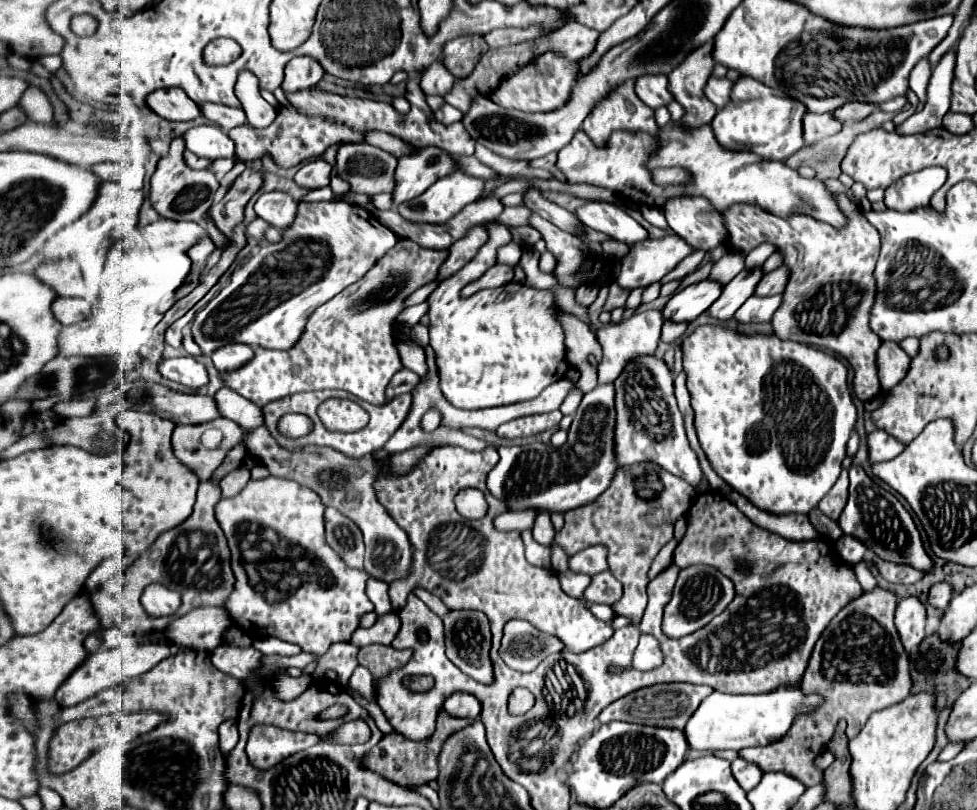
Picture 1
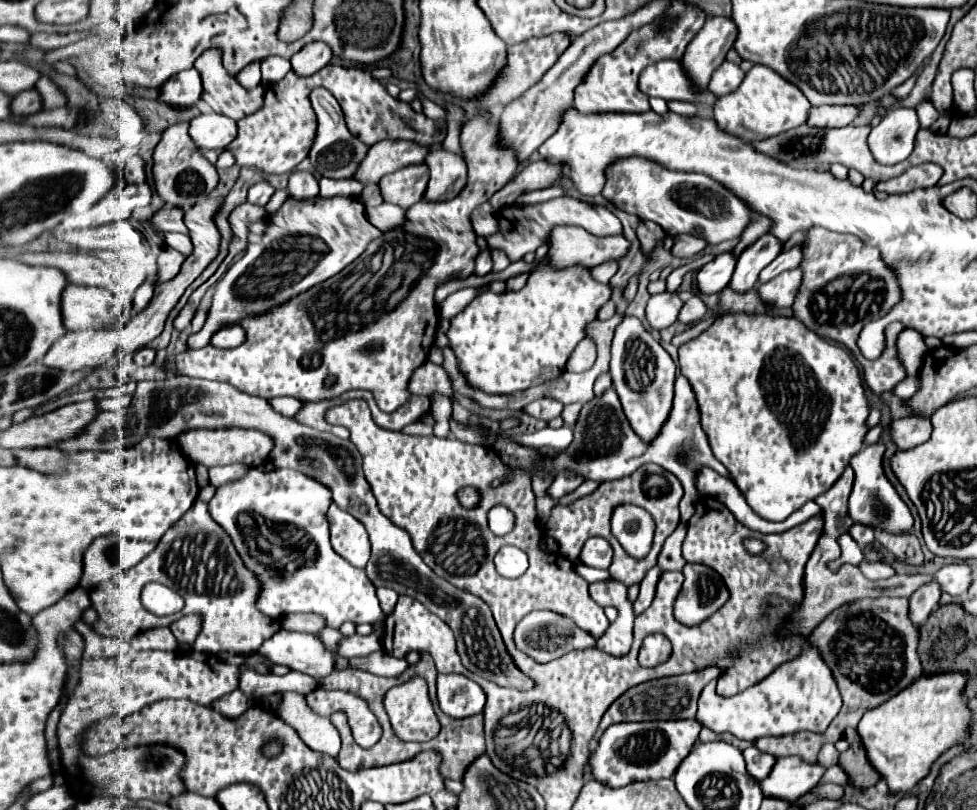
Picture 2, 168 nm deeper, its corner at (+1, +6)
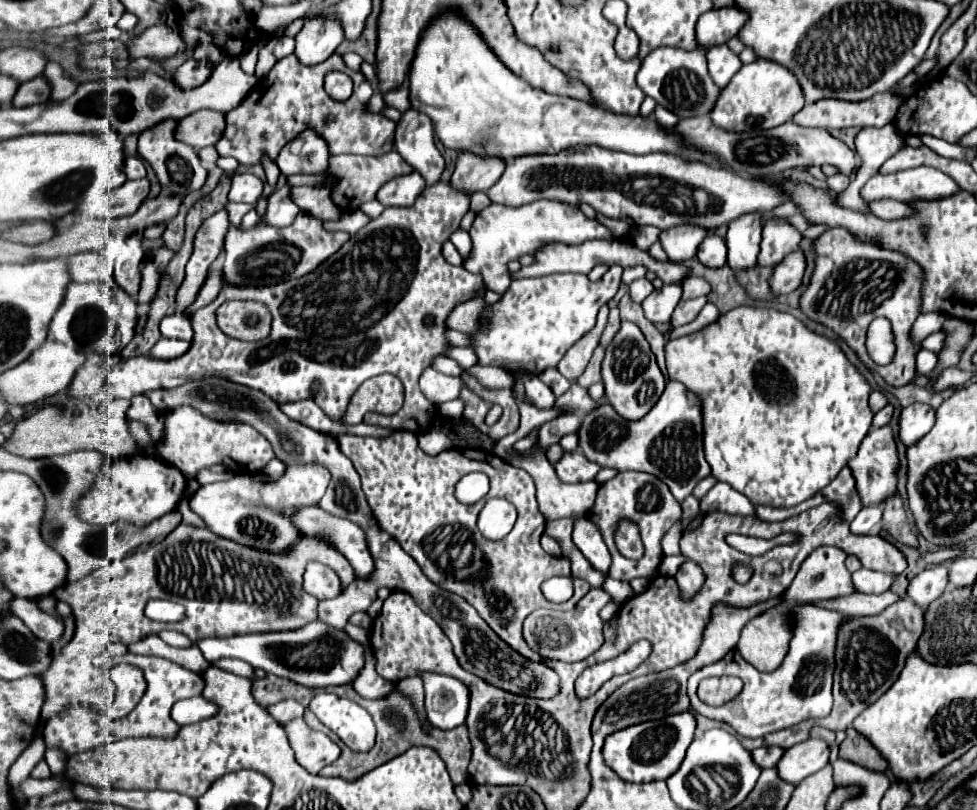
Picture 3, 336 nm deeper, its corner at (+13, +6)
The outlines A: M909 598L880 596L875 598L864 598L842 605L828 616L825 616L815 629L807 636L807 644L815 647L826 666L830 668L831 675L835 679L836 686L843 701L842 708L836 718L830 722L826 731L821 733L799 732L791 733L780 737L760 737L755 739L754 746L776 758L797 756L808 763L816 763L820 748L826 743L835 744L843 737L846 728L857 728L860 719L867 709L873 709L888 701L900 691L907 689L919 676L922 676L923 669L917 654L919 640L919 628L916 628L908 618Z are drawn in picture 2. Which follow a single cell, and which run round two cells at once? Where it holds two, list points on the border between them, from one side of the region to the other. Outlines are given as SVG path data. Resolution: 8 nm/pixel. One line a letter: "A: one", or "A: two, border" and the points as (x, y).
A: one

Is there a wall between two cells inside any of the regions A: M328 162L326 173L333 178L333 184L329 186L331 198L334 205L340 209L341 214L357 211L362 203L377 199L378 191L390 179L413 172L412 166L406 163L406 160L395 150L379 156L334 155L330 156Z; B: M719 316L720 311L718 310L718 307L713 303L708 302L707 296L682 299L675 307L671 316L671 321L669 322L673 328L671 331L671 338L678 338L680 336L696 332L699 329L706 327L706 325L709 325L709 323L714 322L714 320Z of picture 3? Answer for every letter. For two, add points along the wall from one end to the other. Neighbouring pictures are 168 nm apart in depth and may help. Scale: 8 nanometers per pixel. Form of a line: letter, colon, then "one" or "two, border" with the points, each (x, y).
A: one
B: two, border (709, 302), (692, 320), (673, 328)

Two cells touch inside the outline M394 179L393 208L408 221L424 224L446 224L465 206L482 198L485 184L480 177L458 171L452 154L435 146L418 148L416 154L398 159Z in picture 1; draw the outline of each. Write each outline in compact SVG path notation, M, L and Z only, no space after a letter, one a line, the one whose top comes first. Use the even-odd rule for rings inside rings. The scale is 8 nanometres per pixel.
M435 146L418 148L416 154L398 159L394 171L395 188L392 192L394 206L419 197L440 177L447 176L456 169L452 154Z
M456 169L451 174L440 177L419 197L401 203L401 205L396 205L393 208L399 212L400 216L406 217L408 221L424 222L424 224L446 224L450 217L455 216L465 206L482 198L484 184L484 179L471 176Z

